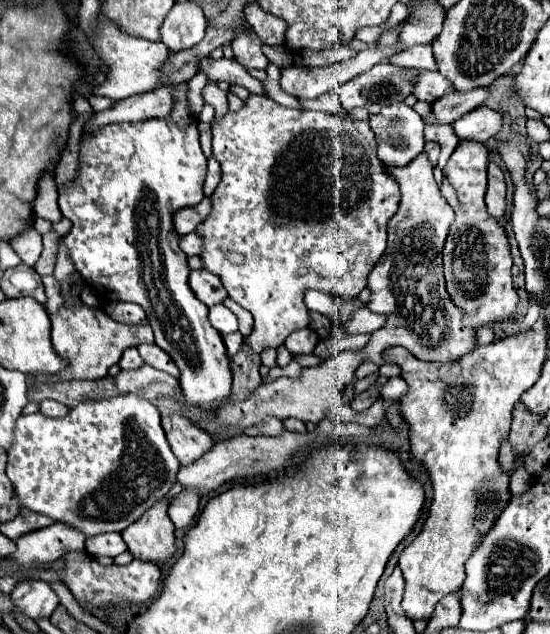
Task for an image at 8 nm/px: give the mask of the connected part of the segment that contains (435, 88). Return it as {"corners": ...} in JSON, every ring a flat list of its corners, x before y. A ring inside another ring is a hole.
{"corners":[[416,69,414,73,416,73,416,77,414,77,414,95,420,101,434,103,442,95,454,91,454,85,446,77,442,77,438,71]]}

